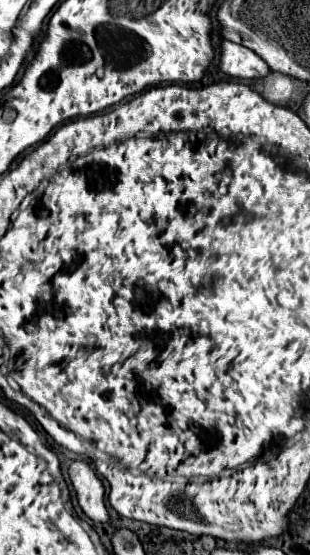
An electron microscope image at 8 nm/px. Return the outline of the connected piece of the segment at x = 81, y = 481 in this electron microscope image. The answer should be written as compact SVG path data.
M84 459L72 461L68 467L68 477L78 495L78 503L82 511L92 521L108 523L108 511L104 505L104 485L96 477L96 473L90 469L90 465Z

